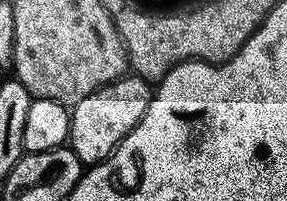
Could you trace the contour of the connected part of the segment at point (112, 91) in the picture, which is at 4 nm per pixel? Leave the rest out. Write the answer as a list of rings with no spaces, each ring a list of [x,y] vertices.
[[[135,75],[117,76],[116,80],[109,81],[98,91],[86,95],[76,105],[71,106],[70,112],[72,122],[70,123],[70,135],[68,141],[70,148],[78,155],[78,159],[84,166],[91,167],[97,165],[100,161],[105,161],[134,131],[138,119],[146,115],[146,107],[150,103],[153,90],[149,82]]]

